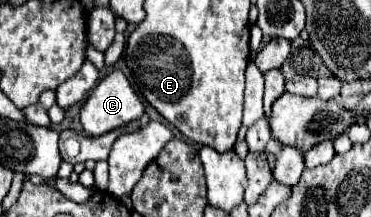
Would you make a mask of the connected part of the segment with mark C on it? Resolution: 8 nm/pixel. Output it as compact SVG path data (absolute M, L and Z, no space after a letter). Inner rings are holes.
M112 70L110 74L106 74L98 86L92 90L92 94L88 96L88 100L82 104L80 108L80 122L84 126L84 132L88 136L100 136L106 134L108 130L120 128L124 124L128 124L130 120L140 118L144 112L142 100L138 98L138 94L132 90L128 78L124 76L122 70Z

